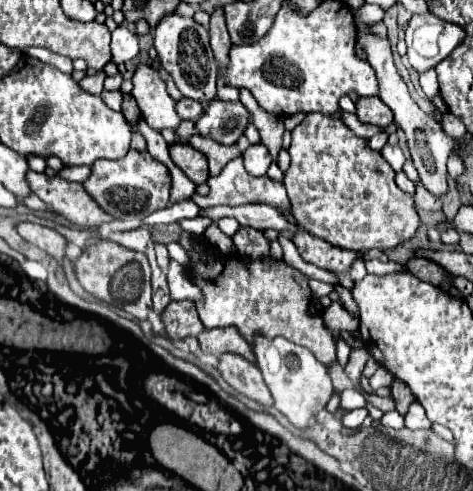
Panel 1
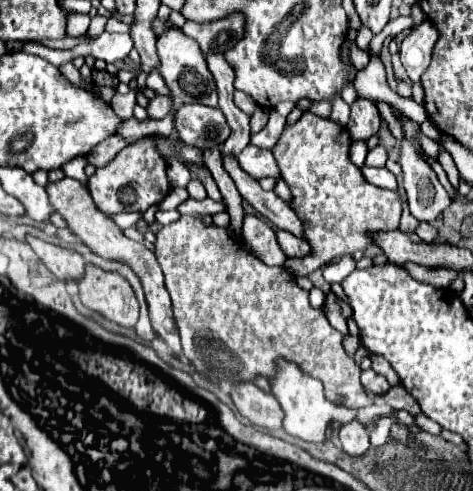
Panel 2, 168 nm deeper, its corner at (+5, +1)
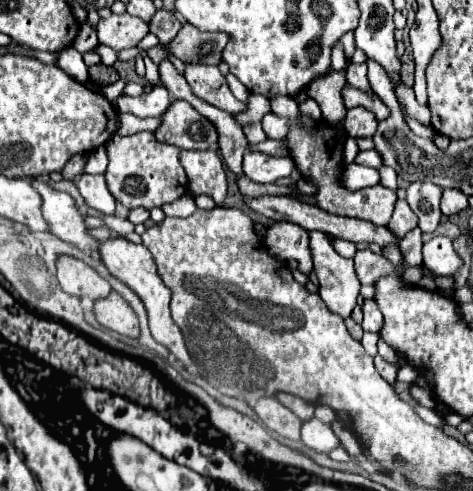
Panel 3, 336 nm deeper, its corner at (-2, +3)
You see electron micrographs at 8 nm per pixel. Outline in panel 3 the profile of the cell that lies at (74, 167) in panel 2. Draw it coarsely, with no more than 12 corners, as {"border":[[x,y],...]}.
{"border":[[82,174],[80,194],[90,208],[114,214],[102,174]]}

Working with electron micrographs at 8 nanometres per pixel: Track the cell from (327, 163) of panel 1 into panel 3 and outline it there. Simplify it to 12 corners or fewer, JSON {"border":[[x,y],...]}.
{"border":[[276,96],[272,112],[320,210],[386,226],[396,190],[342,184],[344,130],[306,128],[298,102]]}

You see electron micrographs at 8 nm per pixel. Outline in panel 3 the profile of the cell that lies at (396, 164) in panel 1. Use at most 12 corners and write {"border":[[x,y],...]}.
{"border":[[376,150],[360,152],[358,164],[382,168],[382,156]]}

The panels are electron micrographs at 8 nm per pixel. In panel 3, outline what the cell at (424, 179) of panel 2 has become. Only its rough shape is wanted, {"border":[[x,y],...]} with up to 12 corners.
{"border":[[410,184],[408,204],[418,228],[434,232],[440,222],[442,188]]}

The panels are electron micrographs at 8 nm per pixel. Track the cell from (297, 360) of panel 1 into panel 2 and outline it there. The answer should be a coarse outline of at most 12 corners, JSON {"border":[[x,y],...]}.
{"border":[[277,362],[273,396],[287,434],[323,442],[327,422],[393,413],[388,405],[353,410],[329,402],[323,384],[293,362]]}

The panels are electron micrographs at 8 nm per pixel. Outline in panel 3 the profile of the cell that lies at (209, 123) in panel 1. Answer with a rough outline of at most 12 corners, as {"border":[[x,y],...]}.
{"border":[[184,100],[170,104],[156,138],[218,150],[216,126]]}

